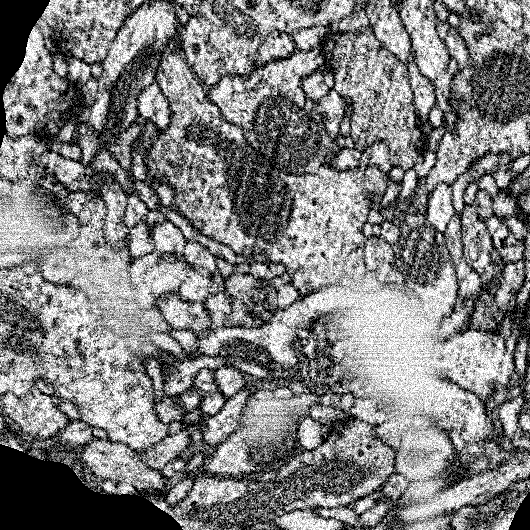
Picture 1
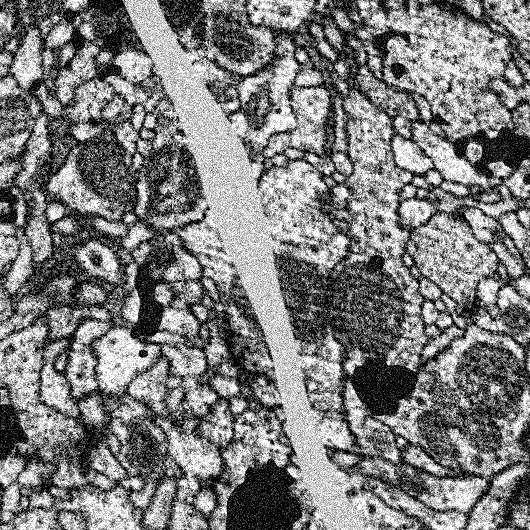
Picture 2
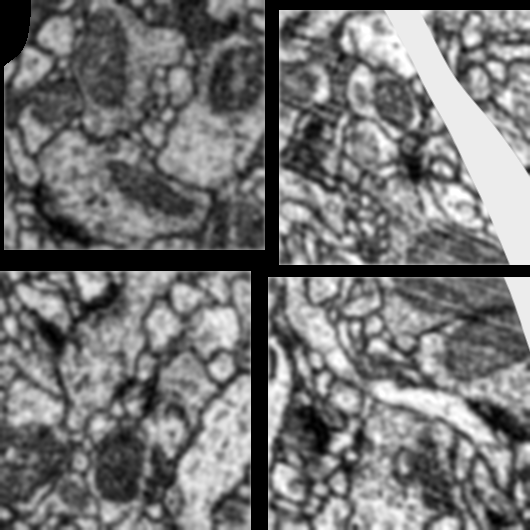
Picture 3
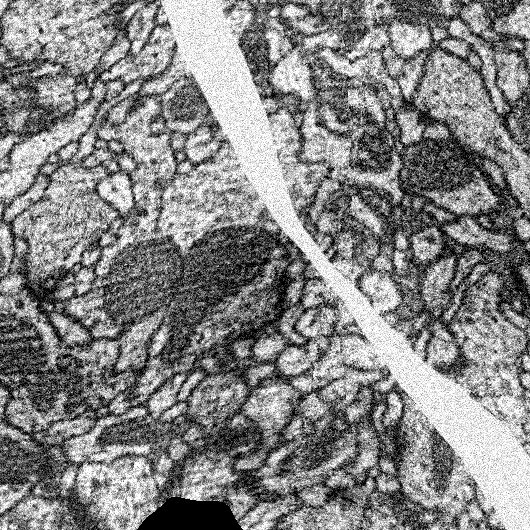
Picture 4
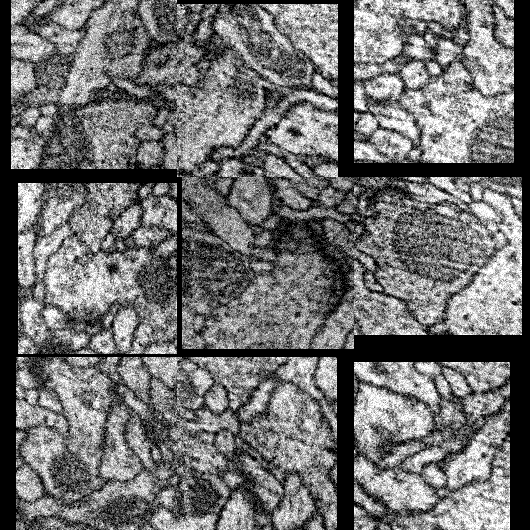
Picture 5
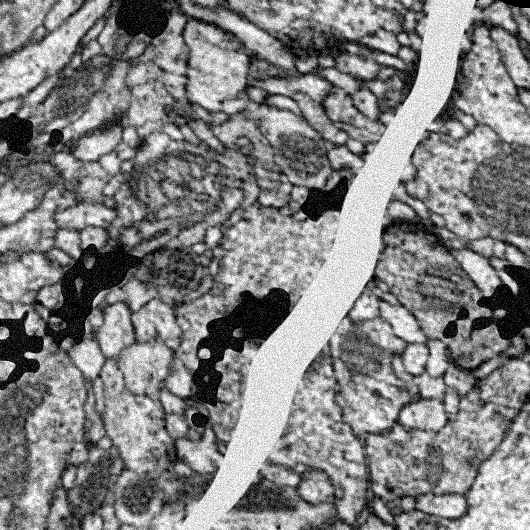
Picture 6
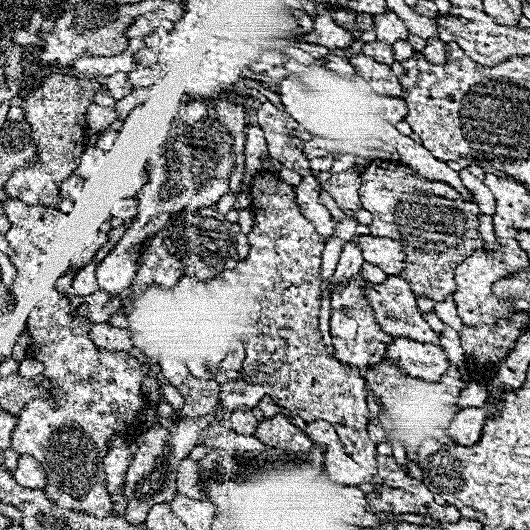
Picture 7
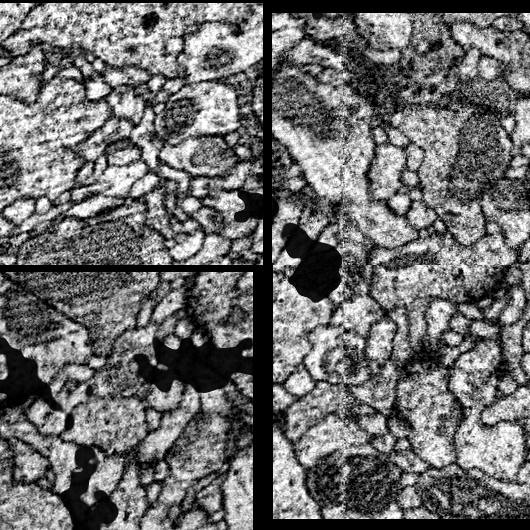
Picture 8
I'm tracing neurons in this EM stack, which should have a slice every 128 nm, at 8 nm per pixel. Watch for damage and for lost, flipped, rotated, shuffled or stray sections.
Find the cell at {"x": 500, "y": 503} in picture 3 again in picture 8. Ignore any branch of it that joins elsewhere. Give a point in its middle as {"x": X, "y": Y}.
{"x": 27, "y": 465}

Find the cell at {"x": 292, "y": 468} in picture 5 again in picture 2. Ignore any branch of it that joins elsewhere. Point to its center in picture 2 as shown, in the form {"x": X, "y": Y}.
{"x": 286, "y": 216}

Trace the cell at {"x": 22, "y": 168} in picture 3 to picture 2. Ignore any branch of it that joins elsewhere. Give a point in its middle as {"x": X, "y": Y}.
{"x": 27, "y": 67}

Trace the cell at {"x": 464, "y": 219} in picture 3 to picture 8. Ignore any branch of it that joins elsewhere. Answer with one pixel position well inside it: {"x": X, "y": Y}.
{"x": 114, "y": 182}

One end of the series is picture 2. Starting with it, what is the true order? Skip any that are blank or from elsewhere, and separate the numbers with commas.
2, 4, 1, 6, 7, 5, 8, 3

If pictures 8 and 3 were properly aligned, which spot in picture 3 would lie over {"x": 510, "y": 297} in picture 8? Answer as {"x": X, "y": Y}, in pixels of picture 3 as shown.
{"x": 37, "y": 224}

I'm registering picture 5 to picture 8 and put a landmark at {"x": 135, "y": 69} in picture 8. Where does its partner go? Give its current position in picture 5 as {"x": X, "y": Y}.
{"x": 375, "y": 58}

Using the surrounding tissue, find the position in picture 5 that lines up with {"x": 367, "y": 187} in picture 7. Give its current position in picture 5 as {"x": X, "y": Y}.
{"x": 374, "y": 211}

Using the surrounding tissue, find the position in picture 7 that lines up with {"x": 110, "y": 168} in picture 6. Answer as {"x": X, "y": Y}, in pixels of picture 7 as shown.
{"x": 100, "y": 118}

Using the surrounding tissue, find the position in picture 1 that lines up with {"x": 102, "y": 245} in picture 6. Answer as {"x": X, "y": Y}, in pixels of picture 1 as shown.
{"x": 238, "y": 367}

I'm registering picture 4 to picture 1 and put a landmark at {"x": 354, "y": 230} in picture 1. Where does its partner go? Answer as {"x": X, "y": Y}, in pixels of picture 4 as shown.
{"x": 192, "y": 180}

